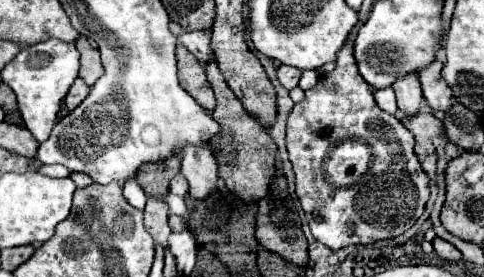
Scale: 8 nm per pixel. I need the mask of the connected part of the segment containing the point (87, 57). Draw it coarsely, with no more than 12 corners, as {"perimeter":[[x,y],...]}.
{"perimeter":[[82,35],[80,51],[80,77],[88,87],[102,75],[98,49]]}

